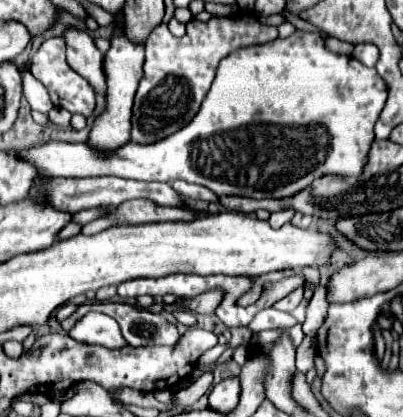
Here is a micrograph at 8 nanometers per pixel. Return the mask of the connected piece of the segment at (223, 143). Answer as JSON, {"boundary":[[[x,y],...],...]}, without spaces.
{"boundary":[[[297,30],[295,34],[291,34],[289,38],[275,38],[271,42],[265,44],[257,44],[257,46],[249,46],[249,48],[241,48],[233,54],[229,54],[225,60],[219,62],[217,66],[217,74],[213,80],[211,90],[207,92],[201,110],[197,112],[197,116],[185,126],[181,128],[177,134],[171,134],[169,138],[163,138],[161,142],[155,142],[153,146],[143,146],[143,144],[135,144],[129,142],[125,146],[121,146],[119,150],[111,152],[111,154],[101,154],[95,152],[93,148],[89,148],[87,144],[67,144],[67,142],[47,142],[29,150],[21,150],[17,152],[21,158],[33,162],[37,166],[39,172],[45,172],[53,178],[87,178],[87,176],[121,176],[121,178],[133,178],[133,180],[159,180],[159,182],[171,182],[171,180],[185,180],[191,184],[201,184],[205,188],[209,188],[213,194],[223,196],[223,194],[237,194],[237,196],[249,196],[249,198],[291,198],[293,194],[301,192],[305,186],[309,186],[313,180],[327,176],[327,174],[339,174],[339,176],[357,176],[361,174],[361,170],[365,168],[367,156],[369,156],[369,146],[375,140],[373,128],[375,122],[383,110],[383,104],[387,100],[387,86],[385,82],[379,78],[379,74],[375,72],[375,68],[365,68],[361,62],[357,62],[351,56],[339,56],[333,54],[329,50],[325,50],[323,46],[323,38],[319,34],[311,34],[311,32],[301,32]]]}

